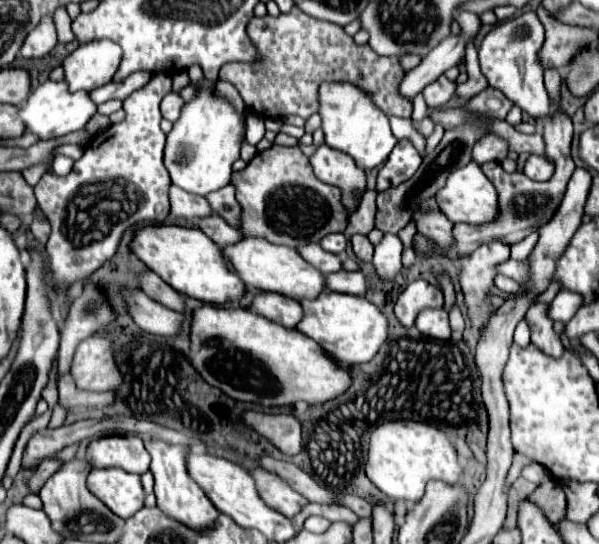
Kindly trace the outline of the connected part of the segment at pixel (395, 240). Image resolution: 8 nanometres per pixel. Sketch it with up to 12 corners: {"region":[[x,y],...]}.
{"region":[[384,233],[374,249],[374,267],[382,281],[400,271],[402,241]]}

